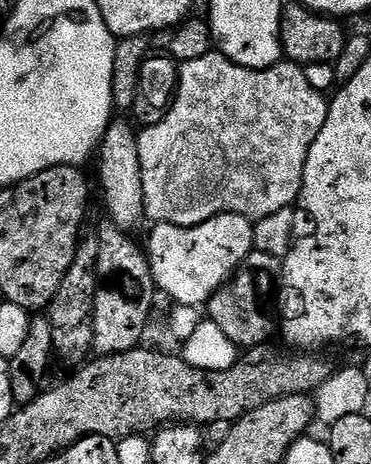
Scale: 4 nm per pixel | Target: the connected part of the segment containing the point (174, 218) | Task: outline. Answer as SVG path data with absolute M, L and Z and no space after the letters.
M210 52L207 56L199 56L199 60L180 63L177 95L173 98L173 107L163 120L146 125L137 135L139 168L143 168L143 204L146 219L153 224L162 222L176 226L194 226L203 224L220 214L238 214L256 220L263 216L271 216L271 212L290 209L301 197L303 168L307 168L307 156L311 152L311 144L315 144L315 136L323 132L328 111L329 102L326 95L320 90L311 88L304 69L288 60L282 60L266 70L252 70L235 64L229 58L224 58L220 52Z

